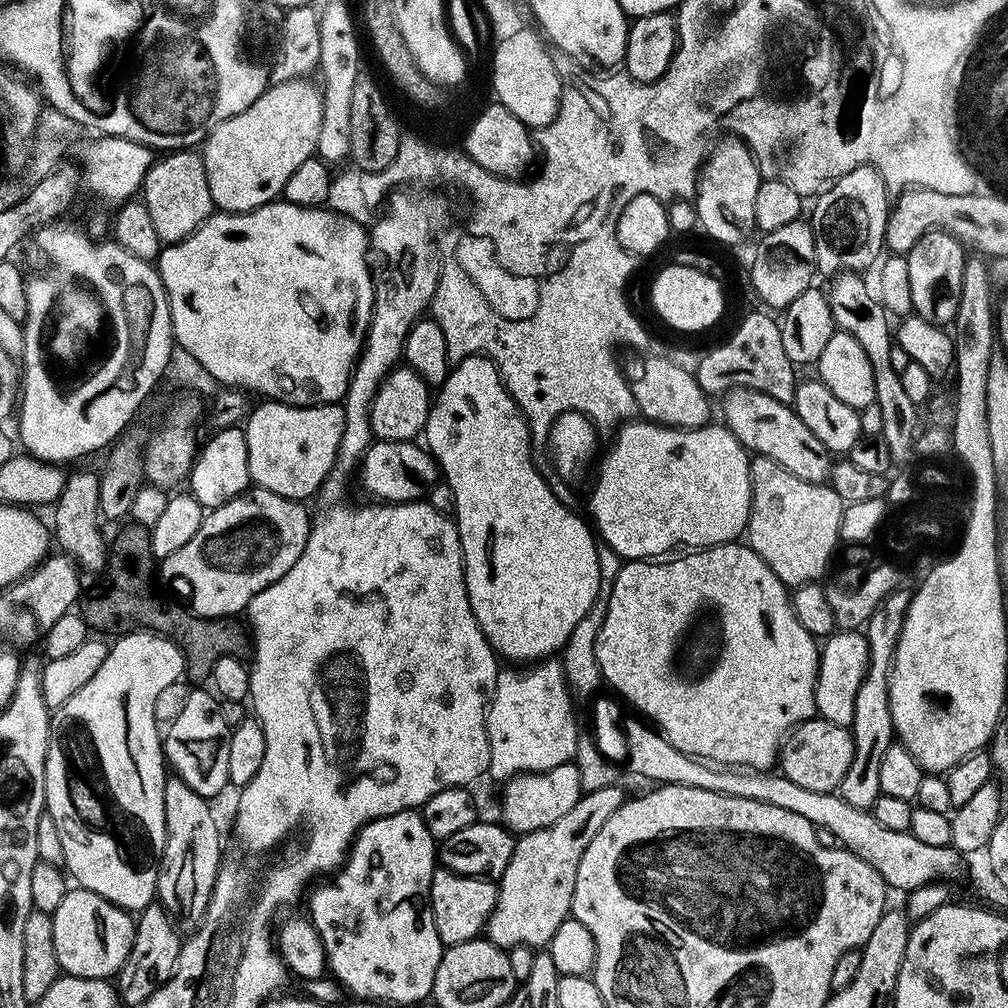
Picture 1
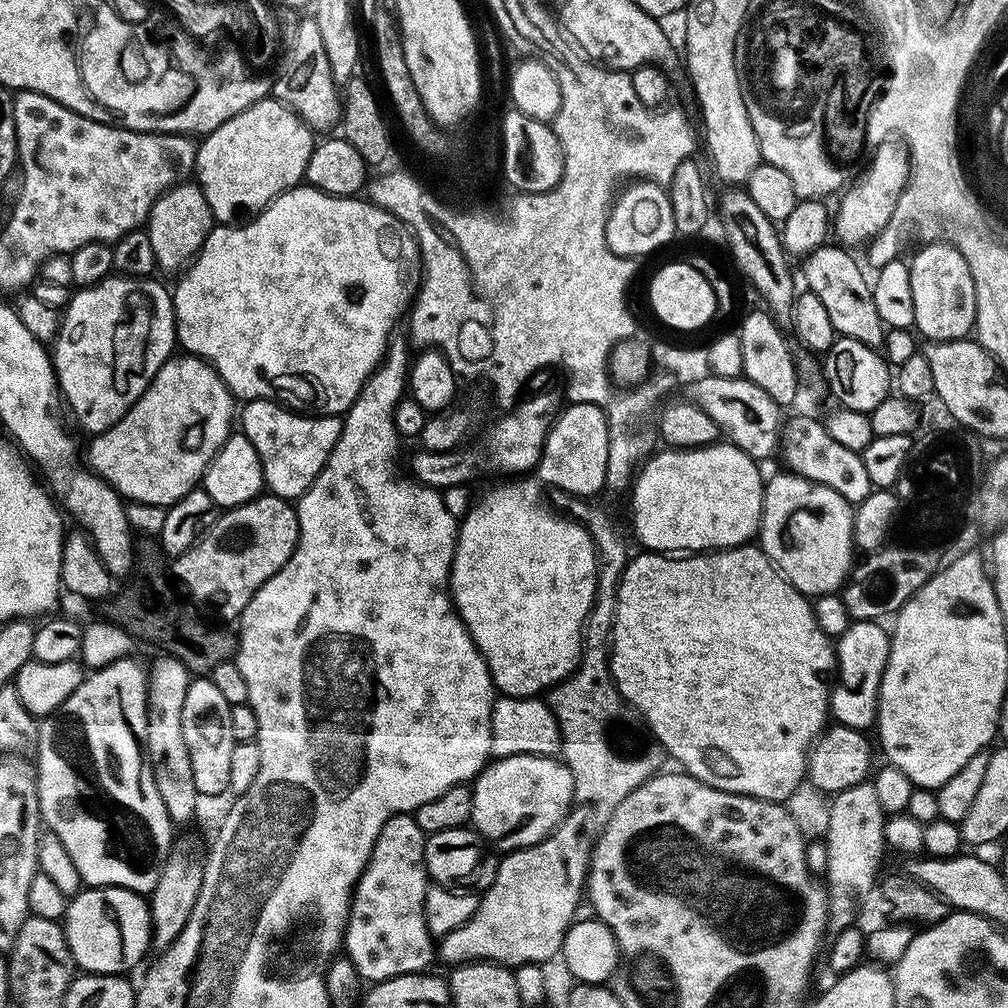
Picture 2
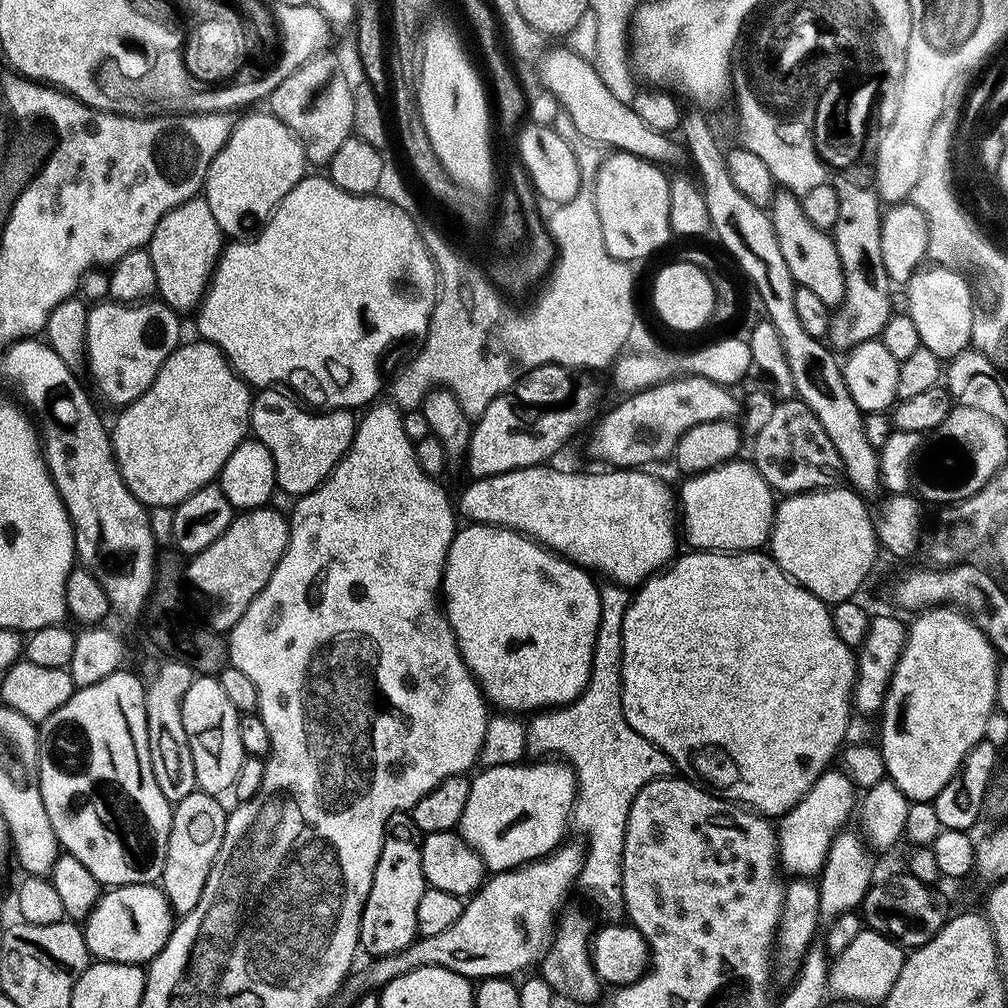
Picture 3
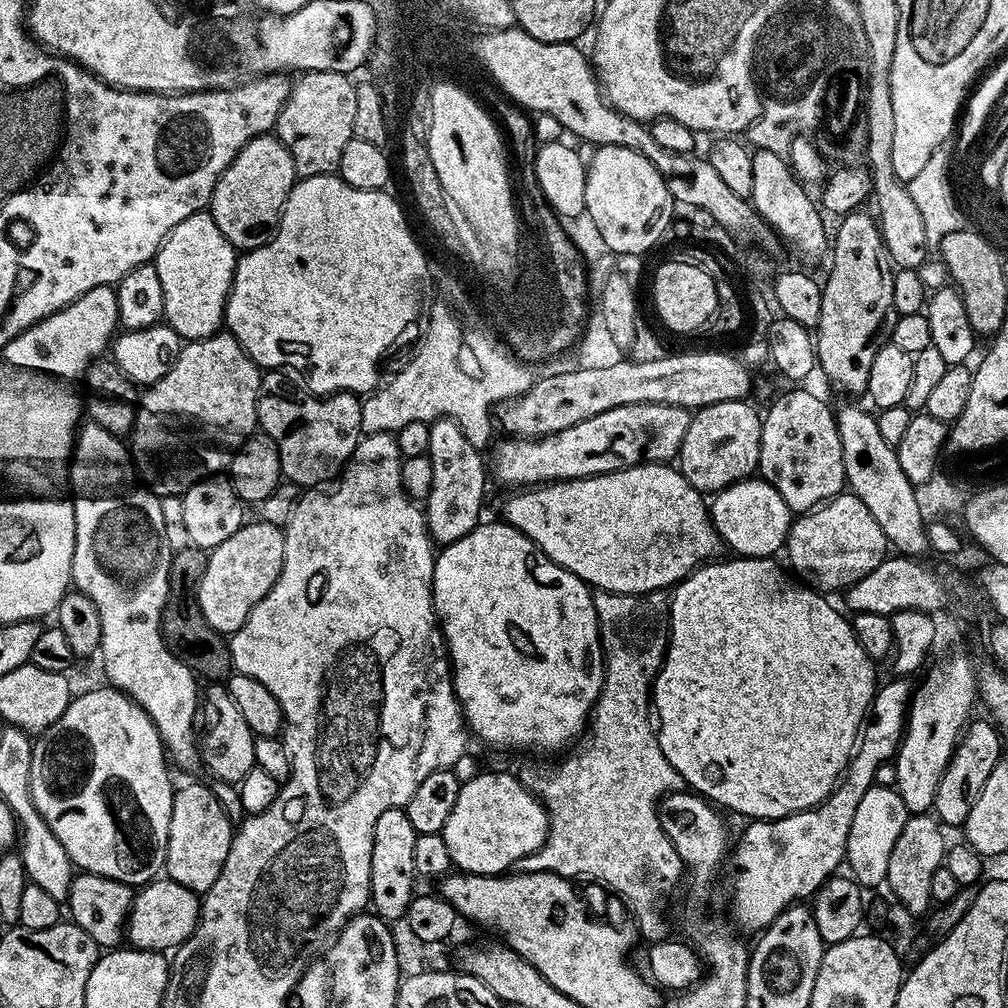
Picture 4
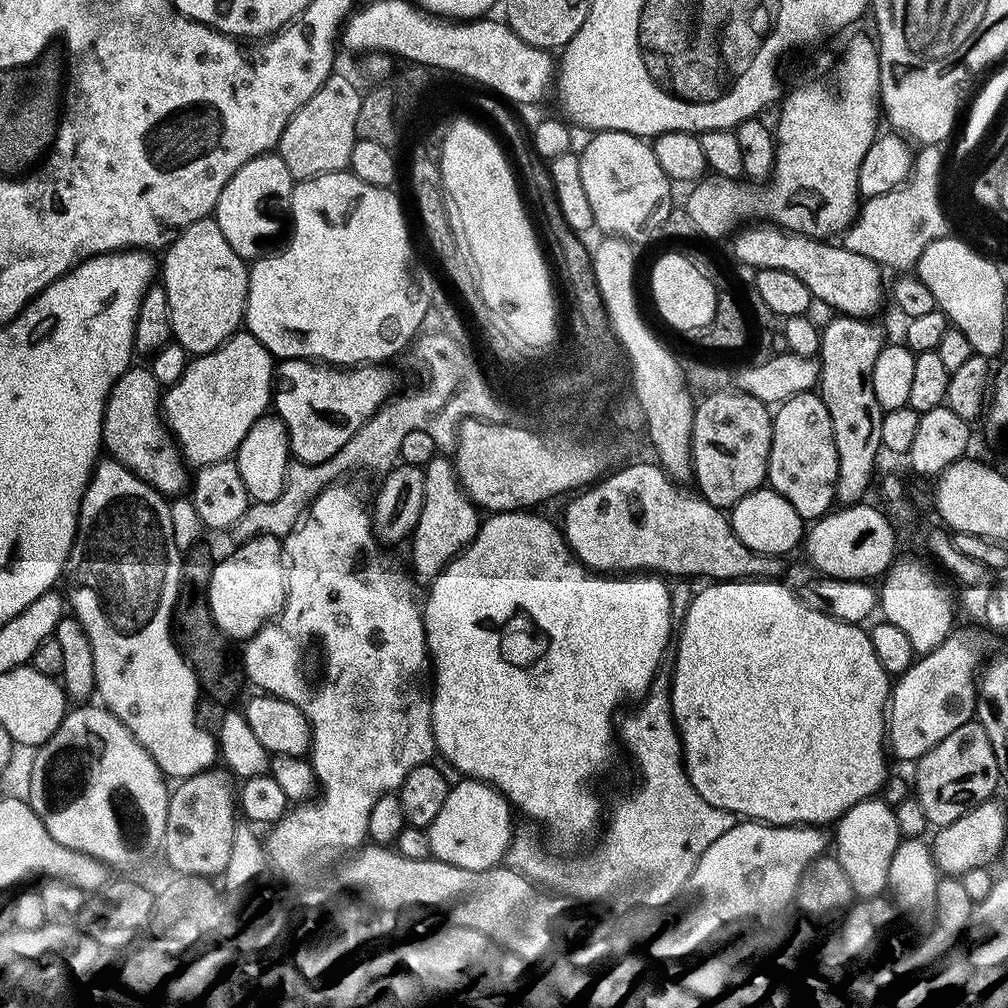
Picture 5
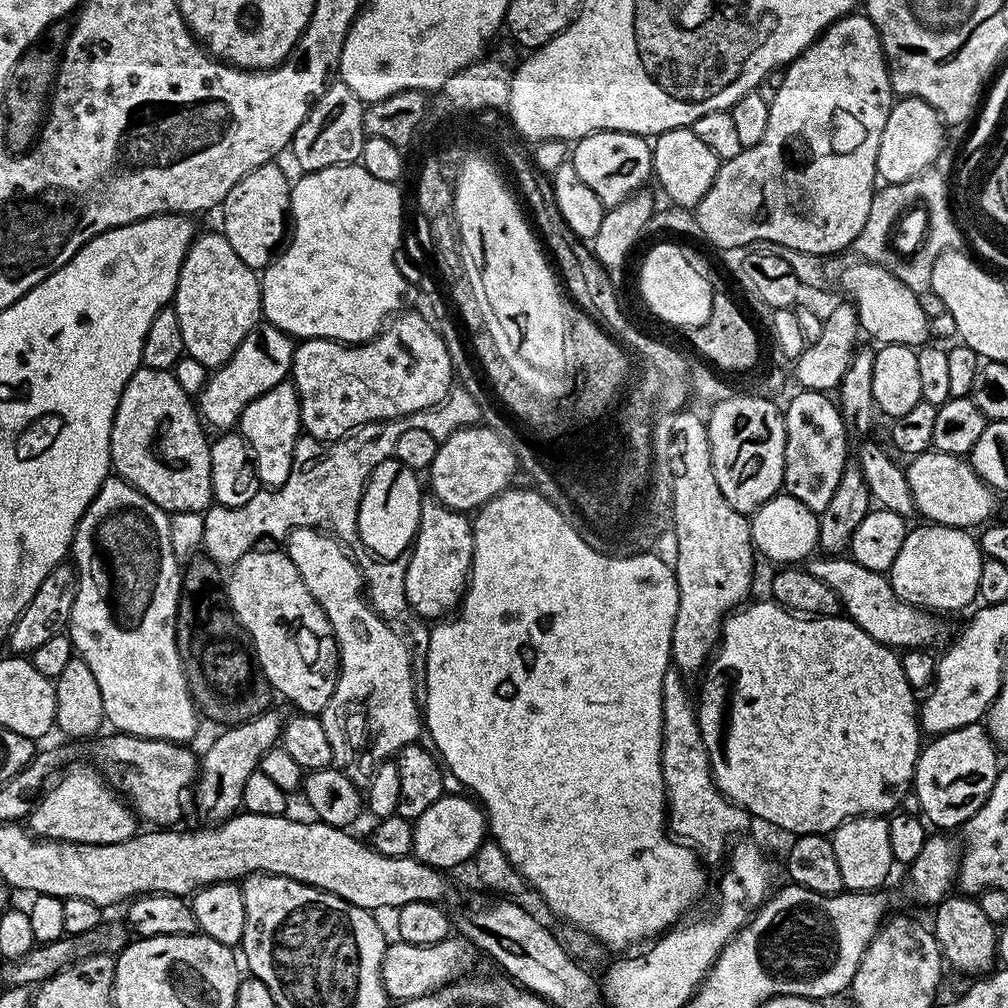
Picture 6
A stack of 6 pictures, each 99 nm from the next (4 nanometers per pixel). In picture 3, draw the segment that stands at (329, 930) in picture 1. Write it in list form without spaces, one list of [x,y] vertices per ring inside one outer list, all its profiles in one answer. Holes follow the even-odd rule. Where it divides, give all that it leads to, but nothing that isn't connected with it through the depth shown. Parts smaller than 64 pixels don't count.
[[[395,812],[388,819],[382,854],[374,870],[374,882],[360,923],[360,948],[368,951],[369,957],[390,956],[404,951],[418,936],[418,902],[422,902],[426,887],[422,874],[421,839],[421,833],[416,831],[408,812]]]

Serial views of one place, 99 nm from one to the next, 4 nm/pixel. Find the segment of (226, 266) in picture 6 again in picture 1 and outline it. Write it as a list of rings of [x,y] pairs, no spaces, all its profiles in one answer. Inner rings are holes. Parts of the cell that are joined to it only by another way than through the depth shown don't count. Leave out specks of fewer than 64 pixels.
[[[172,150],[164,161],[157,163],[146,174],[142,199],[150,210],[154,230],[165,245],[177,244],[195,230],[203,220],[213,215],[214,205],[206,178],[204,157],[196,150]]]

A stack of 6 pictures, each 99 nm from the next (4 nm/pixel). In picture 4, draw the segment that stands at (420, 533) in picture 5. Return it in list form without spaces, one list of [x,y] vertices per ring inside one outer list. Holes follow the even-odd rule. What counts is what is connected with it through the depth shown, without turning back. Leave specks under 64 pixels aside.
[[[441,418],[433,420],[428,425],[430,430],[430,446],[428,447],[428,461],[432,477],[430,478],[430,490],[424,508],[424,519],[428,521],[428,532],[437,545],[445,546],[458,542],[464,535],[470,534],[481,523],[480,511],[484,508],[484,476],[486,480],[486,460],[482,457],[481,449],[475,448],[470,438],[458,426],[456,420]]]

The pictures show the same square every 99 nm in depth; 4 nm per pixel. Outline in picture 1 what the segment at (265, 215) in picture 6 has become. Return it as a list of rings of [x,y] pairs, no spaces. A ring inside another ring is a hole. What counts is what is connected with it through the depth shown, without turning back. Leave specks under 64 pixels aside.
[[[301,78],[295,80],[282,81],[273,83],[264,91],[263,94],[246,110],[242,110],[242,114],[231,116],[226,122],[222,122],[217,128],[209,134],[208,139],[202,145],[202,155],[204,157],[204,165],[206,166],[206,178],[210,186],[210,194],[212,195],[213,205],[221,212],[252,212],[255,208],[261,208],[264,204],[273,203],[283,193],[286,182],[294,174],[294,170],[298,170],[298,166],[302,166],[302,162],[313,159],[316,152],[316,143],[318,142],[318,130],[322,122],[322,106],[324,98],[319,87],[316,88],[311,84],[311,79]]]

